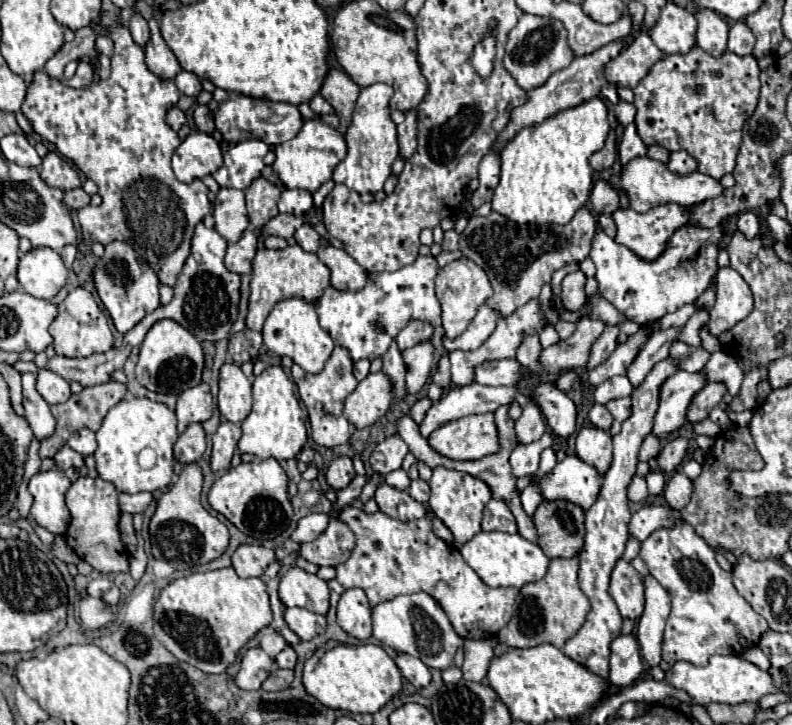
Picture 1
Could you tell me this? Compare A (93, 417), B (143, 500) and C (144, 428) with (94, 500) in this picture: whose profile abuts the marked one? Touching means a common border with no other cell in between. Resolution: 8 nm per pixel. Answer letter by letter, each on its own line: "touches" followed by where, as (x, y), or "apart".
A: apart
B: touches (118, 504)
C: touches (110, 483)

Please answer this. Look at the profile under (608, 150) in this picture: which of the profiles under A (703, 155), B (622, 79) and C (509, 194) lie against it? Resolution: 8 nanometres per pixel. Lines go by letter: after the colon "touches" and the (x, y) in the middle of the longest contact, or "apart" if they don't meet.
A: apart
B: apart
C: touches (597, 151)

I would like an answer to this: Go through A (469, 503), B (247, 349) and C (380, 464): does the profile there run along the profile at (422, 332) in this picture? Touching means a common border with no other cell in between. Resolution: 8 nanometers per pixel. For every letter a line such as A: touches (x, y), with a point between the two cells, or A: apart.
A: apart
B: apart
C: apart

